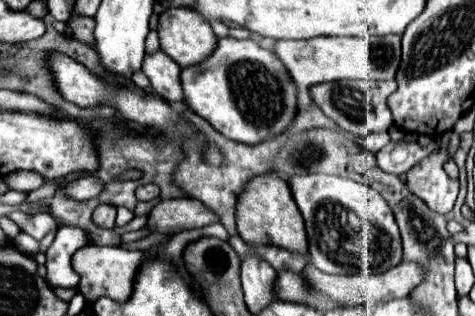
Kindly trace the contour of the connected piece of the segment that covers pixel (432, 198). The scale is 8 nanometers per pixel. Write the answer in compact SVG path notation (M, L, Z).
M443 132L443 136L437 138L437 150L427 160L415 164L405 180L409 192L421 196L435 214L451 212L459 192L459 182L451 180L443 170L443 164L449 160L449 138L451 132Z

